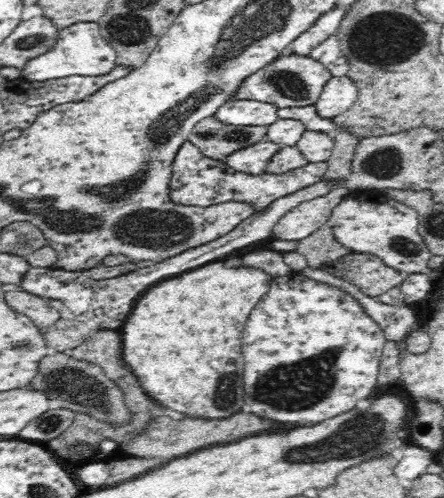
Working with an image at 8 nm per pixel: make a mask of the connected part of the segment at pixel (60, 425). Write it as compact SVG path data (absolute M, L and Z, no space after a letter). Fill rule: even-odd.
M49 409L42 416L31 420L27 427L17 434L17 438L28 442L44 444L59 438L73 424L75 413L69 409Z

